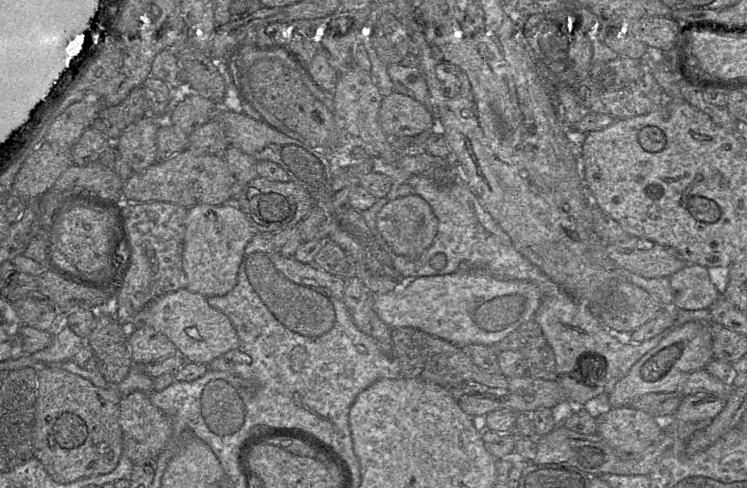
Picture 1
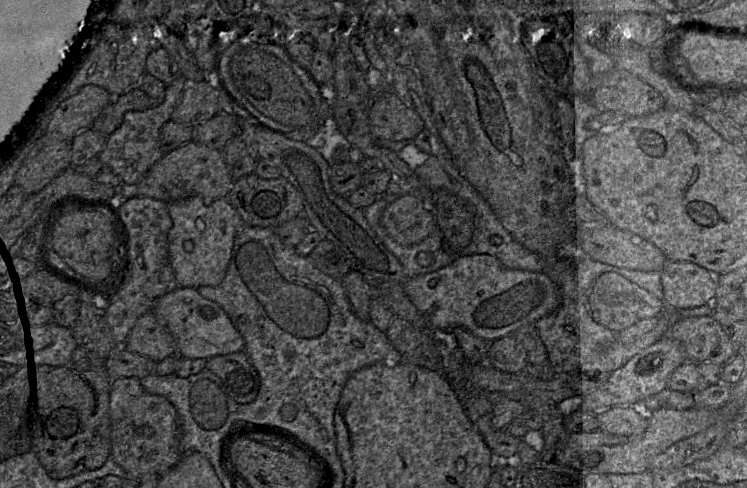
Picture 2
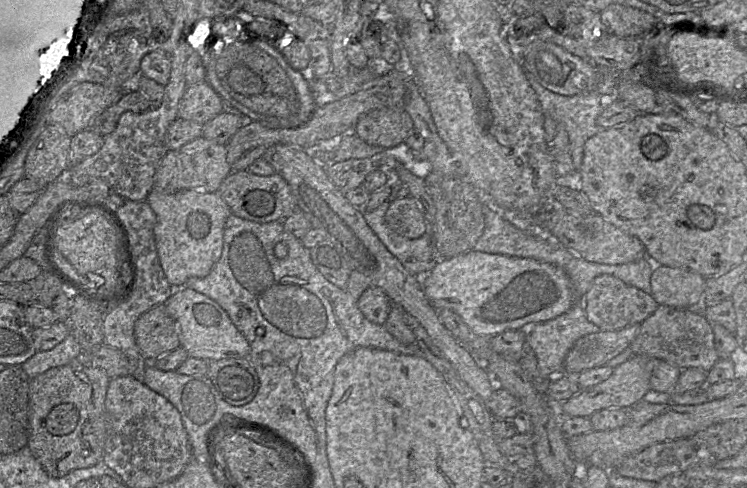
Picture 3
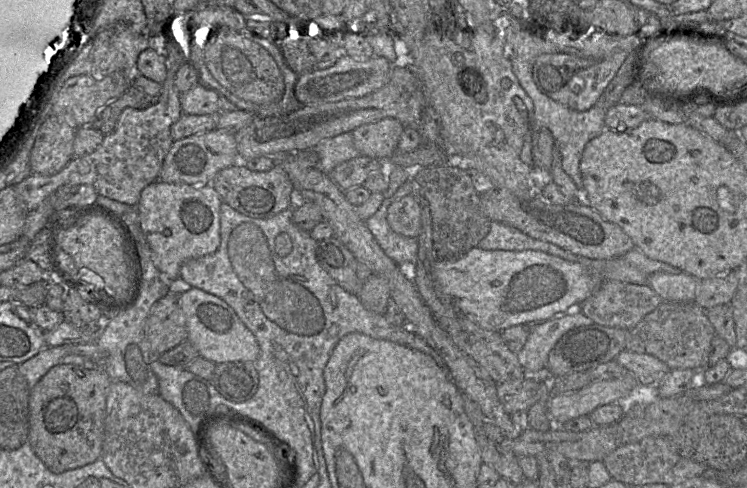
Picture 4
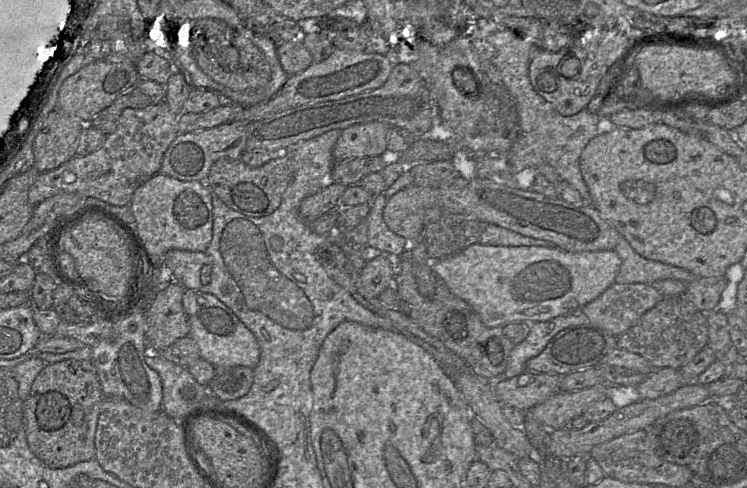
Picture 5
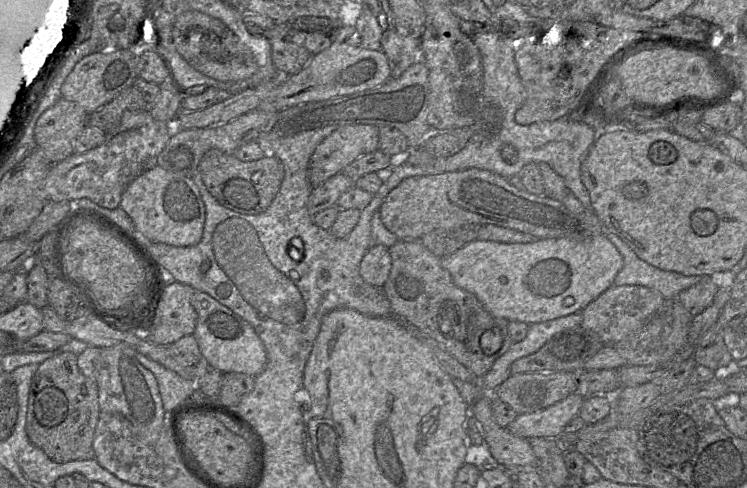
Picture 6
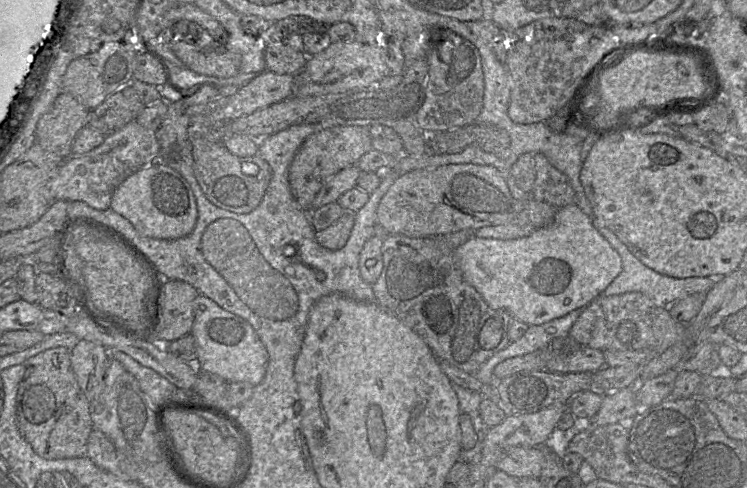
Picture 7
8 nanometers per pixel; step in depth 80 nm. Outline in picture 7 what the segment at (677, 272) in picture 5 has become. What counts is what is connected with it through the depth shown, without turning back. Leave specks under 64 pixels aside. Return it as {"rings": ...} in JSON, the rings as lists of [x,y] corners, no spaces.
{"rings":[[[595,217],[592,222],[599,233],[609,242],[614,250],[618,252],[622,259],[622,271],[616,279],[602,292],[603,296],[619,295],[628,292],[640,292],[646,295],[657,306],[669,307],[678,300],[686,298],[696,293],[707,293],[713,286],[714,282],[711,276],[707,277],[689,277],[689,278],[673,278],[660,274],[651,268],[645,266],[639,261],[622,243],[619,238],[607,227],[602,225]]]}

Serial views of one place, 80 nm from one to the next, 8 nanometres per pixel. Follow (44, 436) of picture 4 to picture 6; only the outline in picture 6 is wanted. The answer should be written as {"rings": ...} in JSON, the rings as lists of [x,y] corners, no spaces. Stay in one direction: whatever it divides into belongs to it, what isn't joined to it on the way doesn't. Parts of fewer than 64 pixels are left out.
{"rings":[[[61,352],[51,358],[46,359],[41,364],[39,364],[38,369],[35,372],[31,385],[30,385],[25,429],[26,429],[30,442],[33,445],[42,449],[44,453],[52,461],[56,463],[65,463],[65,462],[73,461],[73,460],[87,460],[87,459],[94,458],[93,438],[94,438],[94,433],[98,423],[100,412],[101,410],[99,407],[99,400],[98,400],[97,381],[89,379],[80,371],[77,364],[77,356],[75,354],[71,352]]]}

